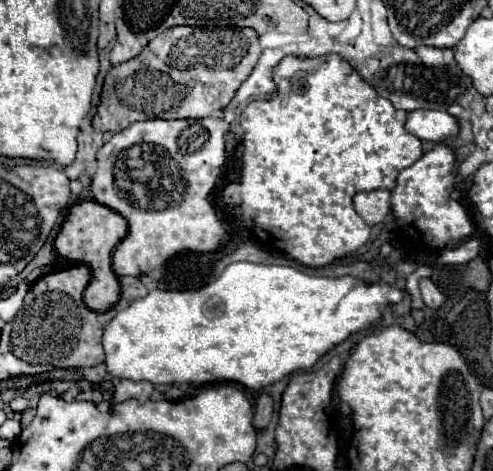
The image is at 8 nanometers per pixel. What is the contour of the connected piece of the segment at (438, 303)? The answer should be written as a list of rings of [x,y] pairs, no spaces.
[[[430,278],[420,280],[420,290],[422,290],[422,300],[428,308],[442,308],[444,306],[444,296],[442,292],[430,282]]]

